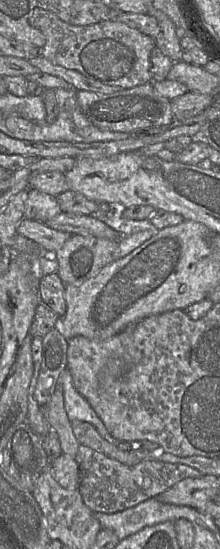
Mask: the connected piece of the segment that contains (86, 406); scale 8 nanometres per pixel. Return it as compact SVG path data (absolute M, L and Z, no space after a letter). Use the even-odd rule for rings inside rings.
M66 368L60 375L63 390L64 408L70 422L78 420L92 424L98 433L111 443L111 435L89 402L76 390L70 371Z

